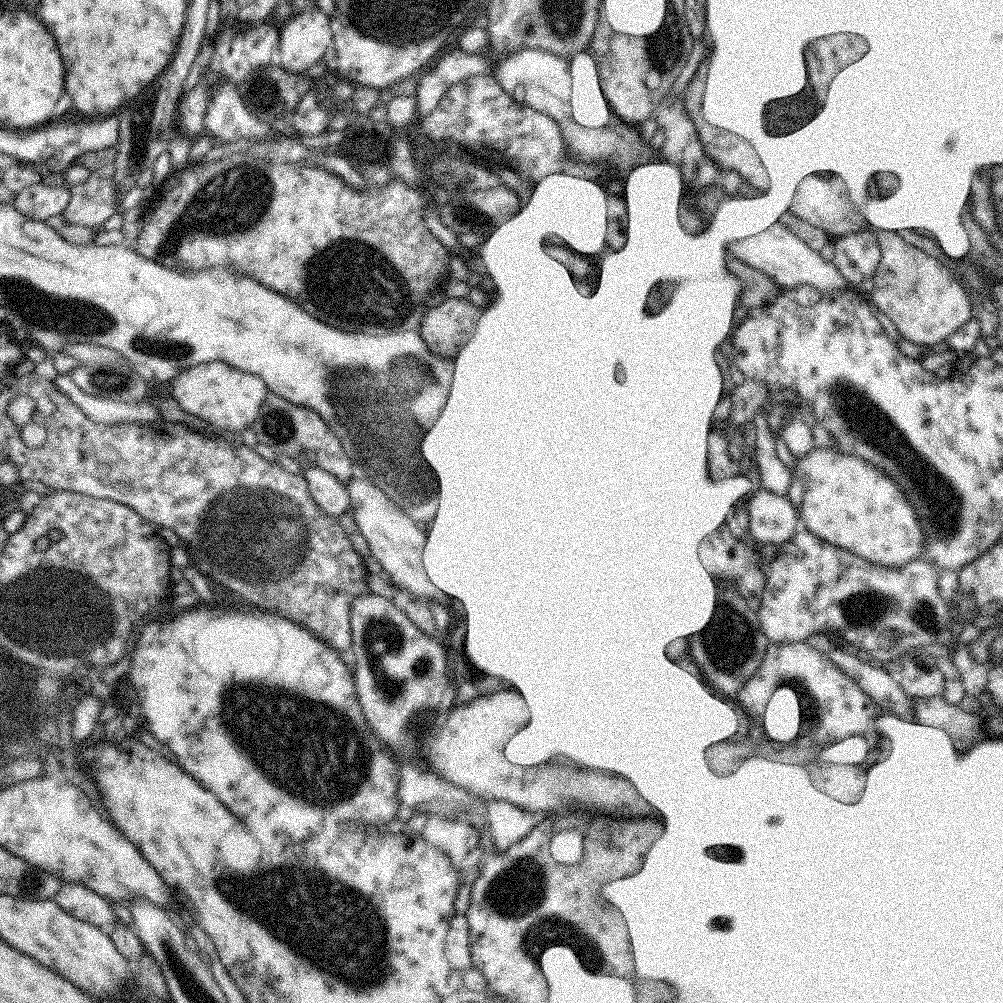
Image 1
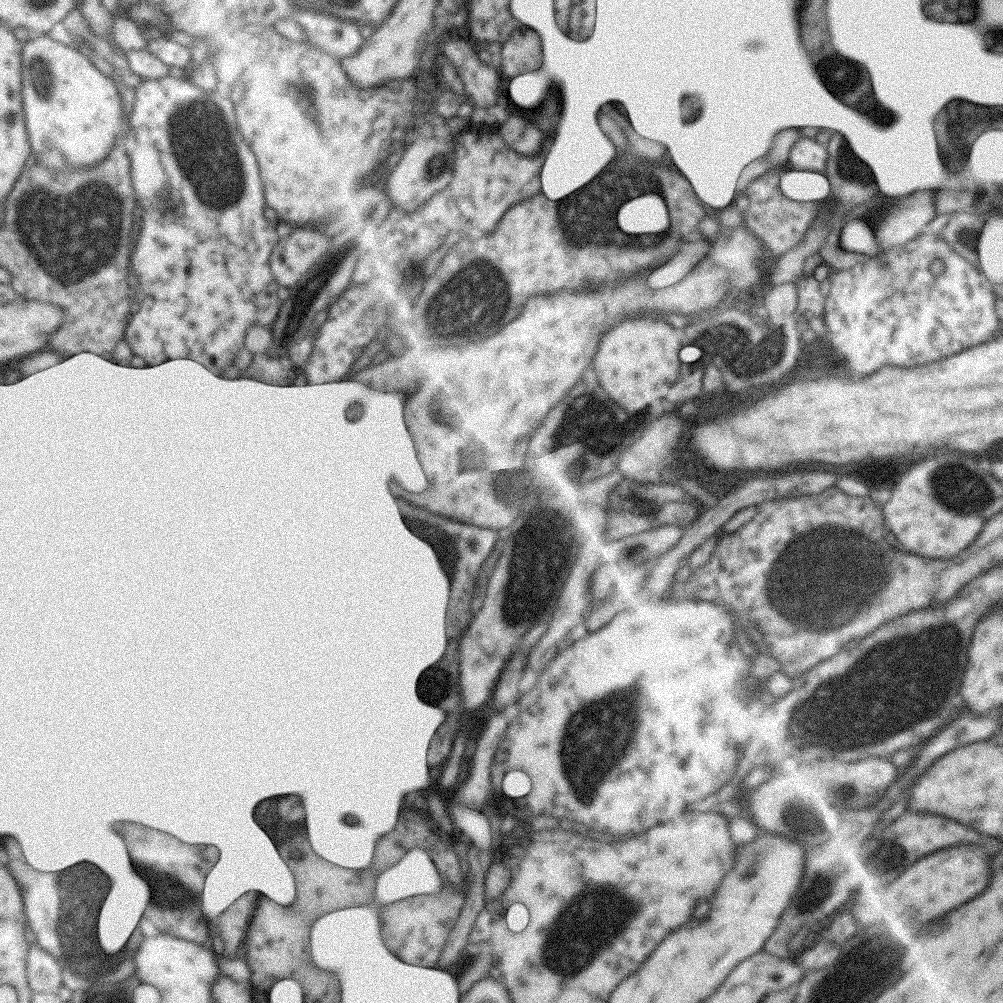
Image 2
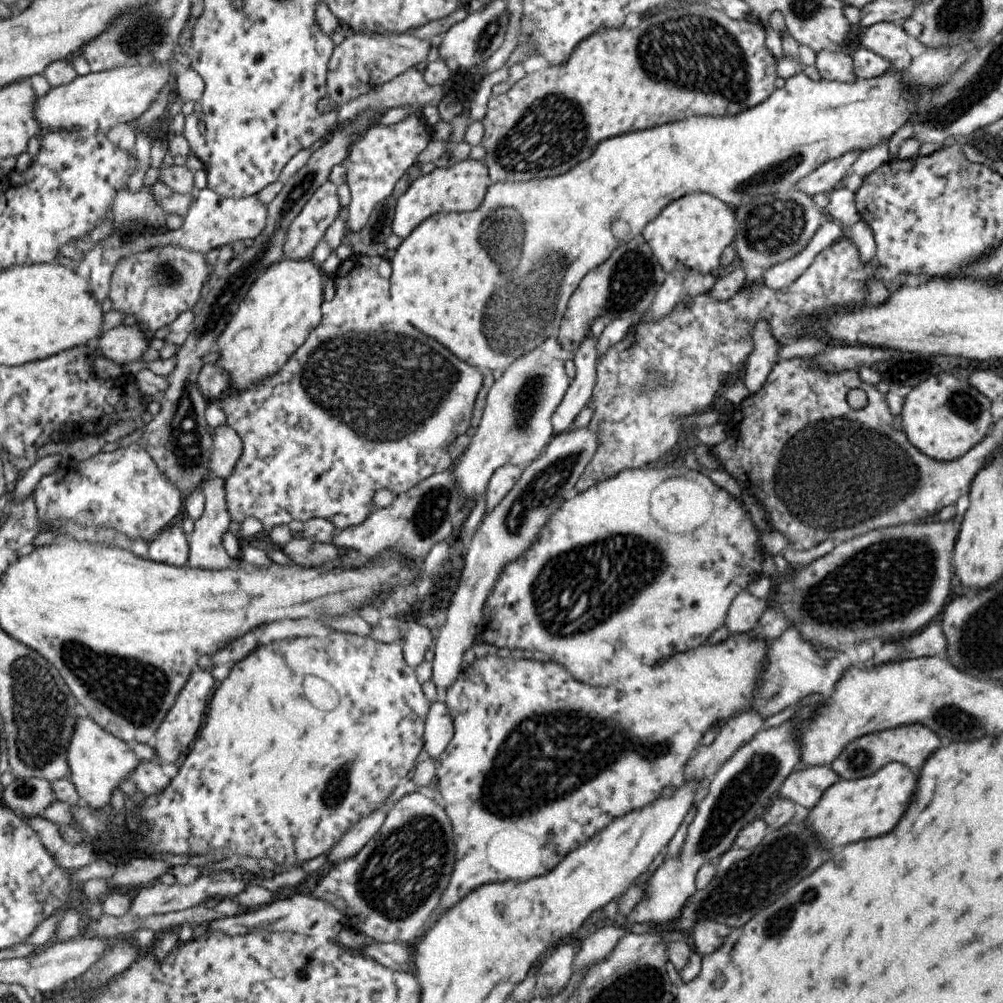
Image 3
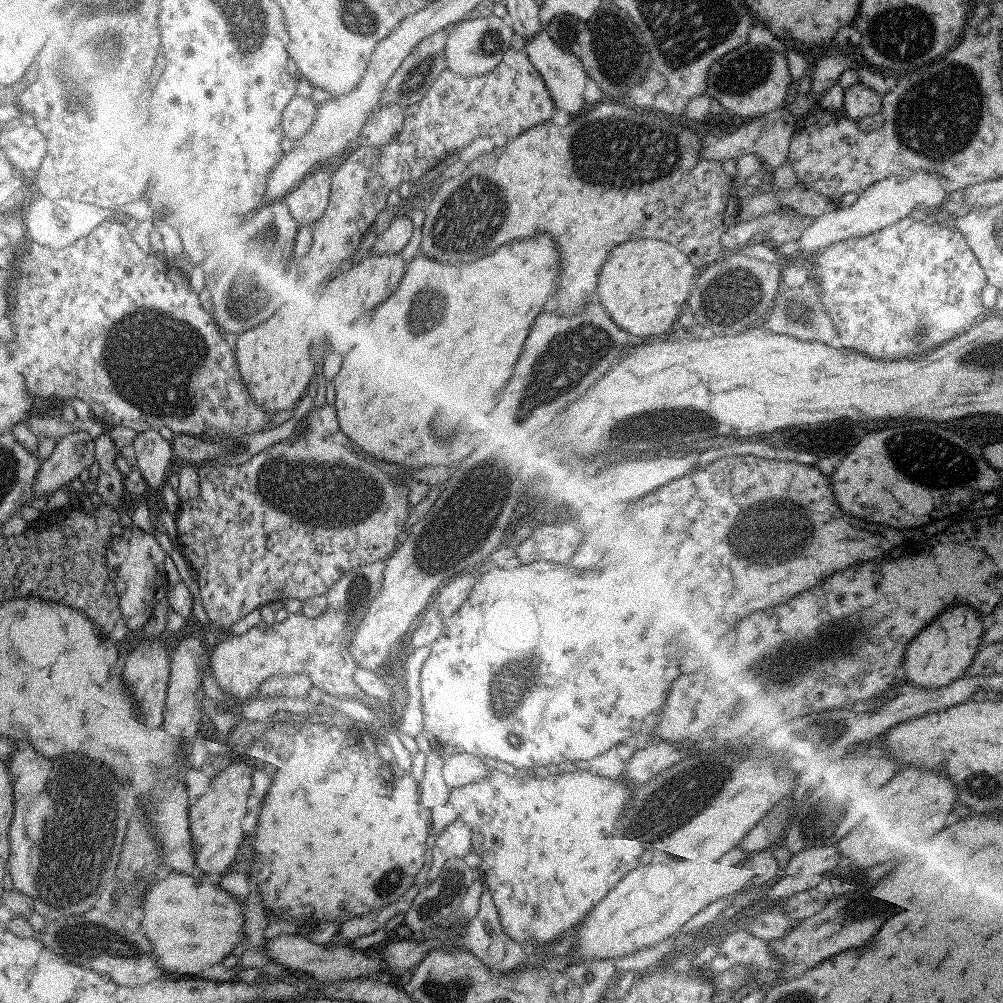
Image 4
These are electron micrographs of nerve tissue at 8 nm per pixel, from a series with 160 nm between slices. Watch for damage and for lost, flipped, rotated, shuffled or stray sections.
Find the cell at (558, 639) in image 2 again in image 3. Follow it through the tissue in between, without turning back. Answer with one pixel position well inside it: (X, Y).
(581, 389)

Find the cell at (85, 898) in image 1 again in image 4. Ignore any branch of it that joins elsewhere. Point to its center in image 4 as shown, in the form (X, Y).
(805, 865)

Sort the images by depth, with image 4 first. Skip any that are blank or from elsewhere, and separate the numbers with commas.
4, 2, 3, 1

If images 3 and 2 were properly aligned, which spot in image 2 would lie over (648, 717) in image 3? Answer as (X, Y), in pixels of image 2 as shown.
(691, 856)

